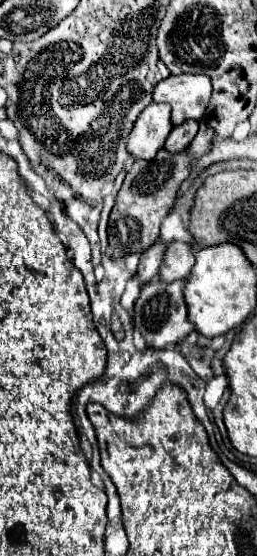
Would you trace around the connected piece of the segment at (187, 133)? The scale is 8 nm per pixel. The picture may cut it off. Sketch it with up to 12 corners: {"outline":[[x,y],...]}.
{"outline":[[197,121],[173,127],[165,141],[169,153],[185,151],[197,135]]}

